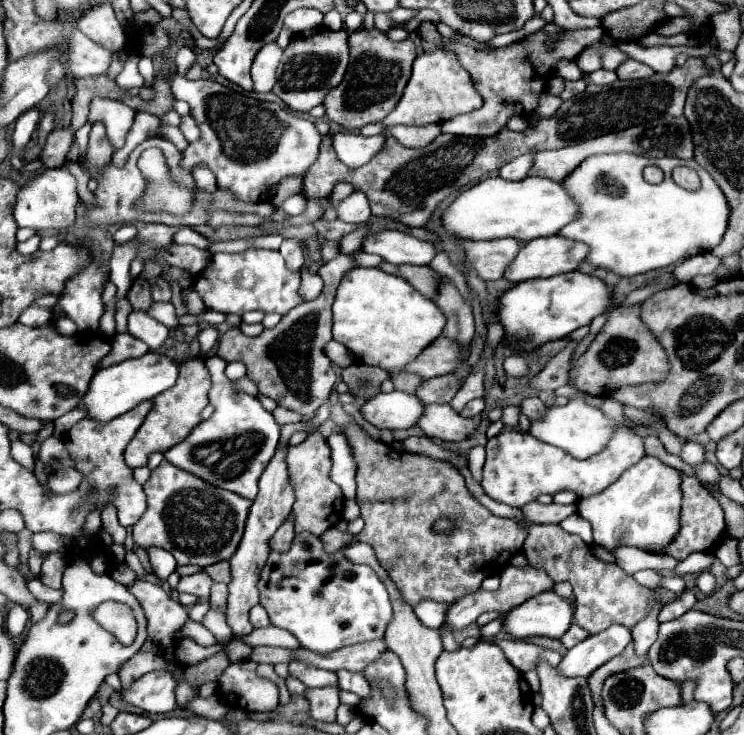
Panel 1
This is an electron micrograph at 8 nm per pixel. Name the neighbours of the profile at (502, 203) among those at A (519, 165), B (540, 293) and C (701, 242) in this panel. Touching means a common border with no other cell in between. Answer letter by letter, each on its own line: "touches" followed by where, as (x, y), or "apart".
A: touches (512, 179)
B: apart
C: touches (575, 202)

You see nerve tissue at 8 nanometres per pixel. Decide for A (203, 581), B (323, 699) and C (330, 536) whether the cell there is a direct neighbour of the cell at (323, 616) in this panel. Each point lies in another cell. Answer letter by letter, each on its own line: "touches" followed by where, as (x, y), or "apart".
A: apart
B: apart
C: touches (326, 549)

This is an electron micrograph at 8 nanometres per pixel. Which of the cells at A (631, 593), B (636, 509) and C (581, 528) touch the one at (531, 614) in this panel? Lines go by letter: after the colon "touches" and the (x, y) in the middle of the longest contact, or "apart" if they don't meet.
A: touches (573, 611)
B: apart
C: apart

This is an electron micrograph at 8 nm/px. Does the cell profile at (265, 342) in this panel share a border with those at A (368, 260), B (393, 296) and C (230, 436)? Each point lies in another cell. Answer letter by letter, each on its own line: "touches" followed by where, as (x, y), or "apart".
A: touches (354, 260)
B: touches (334, 300)
C: touches (222, 358)

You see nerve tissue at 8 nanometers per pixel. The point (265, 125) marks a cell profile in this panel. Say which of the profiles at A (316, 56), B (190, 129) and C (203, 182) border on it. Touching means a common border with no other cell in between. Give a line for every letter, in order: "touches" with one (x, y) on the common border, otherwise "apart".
A: touches (292, 111)
B: touches (197, 128)
C: touches (209, 170)

